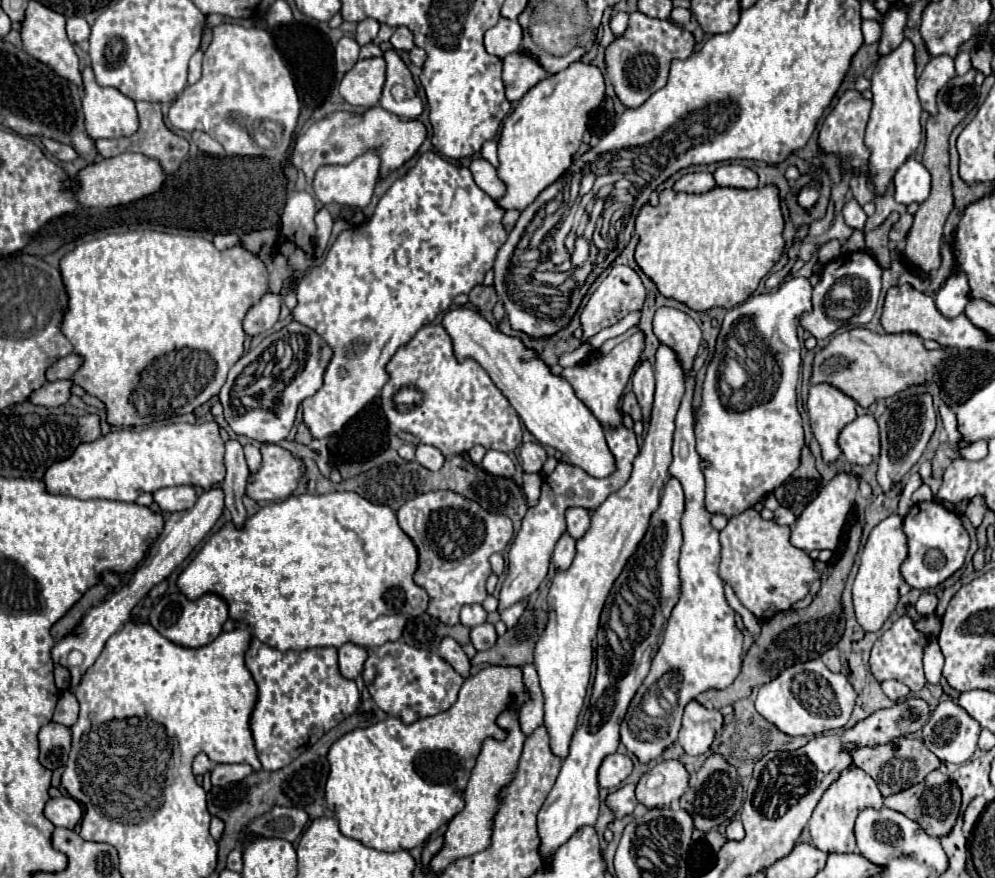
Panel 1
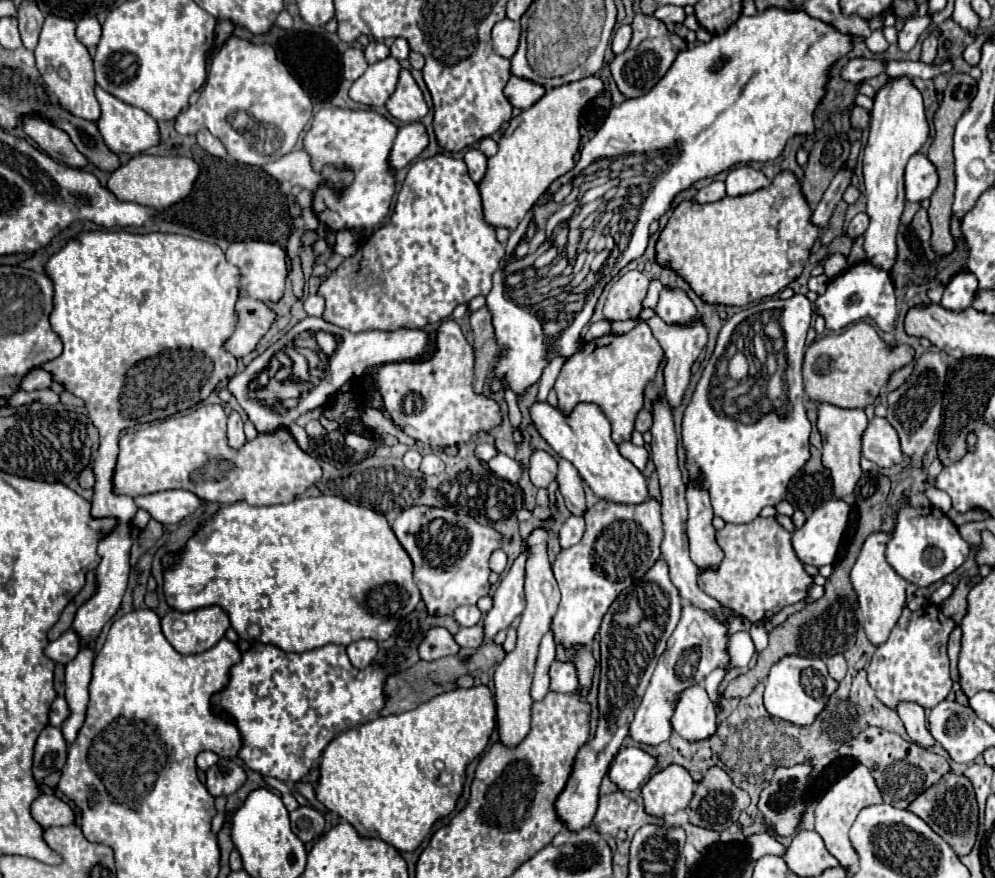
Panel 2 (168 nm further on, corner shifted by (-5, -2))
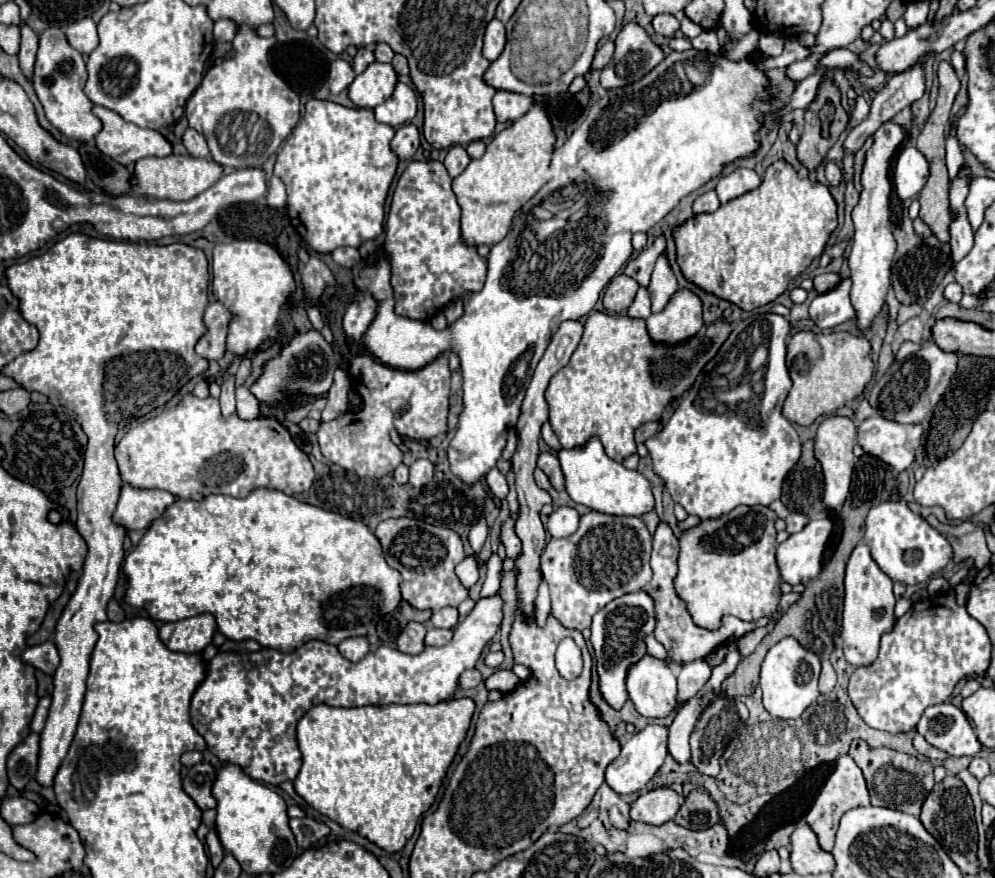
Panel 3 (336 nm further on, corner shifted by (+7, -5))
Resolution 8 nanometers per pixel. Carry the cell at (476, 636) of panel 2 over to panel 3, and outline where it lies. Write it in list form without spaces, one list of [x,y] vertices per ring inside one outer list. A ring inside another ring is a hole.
[[[429,628],[427,632],[427,646],[445,646],[453,638],[453,630],[441,630],[441,628]]]

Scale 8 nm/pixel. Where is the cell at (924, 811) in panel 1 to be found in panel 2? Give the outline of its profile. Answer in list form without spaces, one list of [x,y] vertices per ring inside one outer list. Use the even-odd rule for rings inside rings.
[[[949,771],[947,775],[943,775],[939,783],[935,783],[925,793],[921,793],[911,803],[909,809],[915,815],[919,815],[937,835],[941,835],[959,857],[971,853],[979,829],[979,807],[977,807],[973,785],[965,775],[955,775]]]

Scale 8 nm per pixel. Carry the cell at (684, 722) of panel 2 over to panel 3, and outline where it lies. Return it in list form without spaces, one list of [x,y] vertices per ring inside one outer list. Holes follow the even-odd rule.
[[[651,656],[631,666],[627,672],[627,692],[637,712],[647,718],[667,718],[681,708],[675,672]]]

